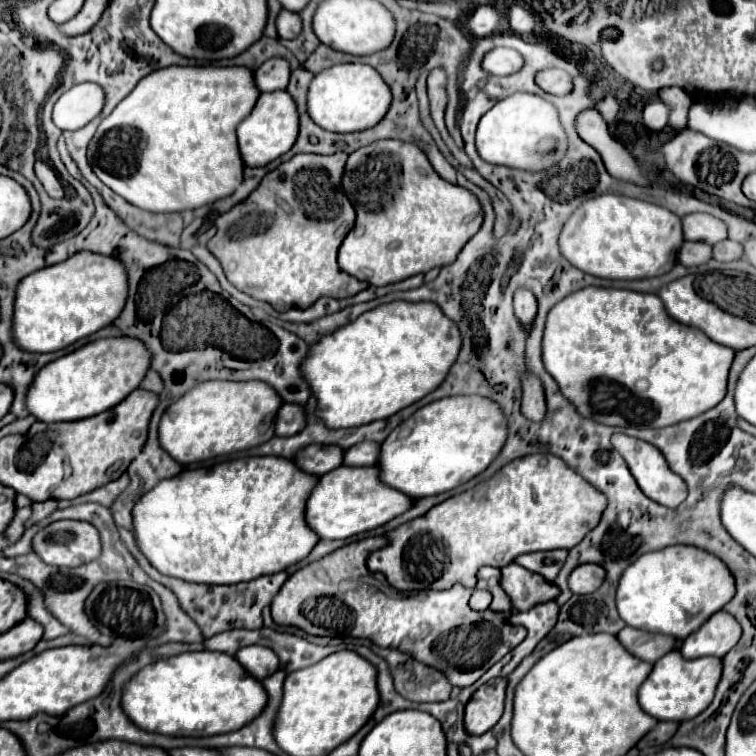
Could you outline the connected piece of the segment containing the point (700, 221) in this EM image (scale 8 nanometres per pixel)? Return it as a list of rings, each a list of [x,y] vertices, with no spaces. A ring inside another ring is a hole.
[[[687,214],[681,218],[685,240],[717,244],[727,238],[727,226],[711,214]]]

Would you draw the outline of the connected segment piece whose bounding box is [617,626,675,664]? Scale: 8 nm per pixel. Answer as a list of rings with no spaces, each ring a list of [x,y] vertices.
[[[625,626],[619,634],[617,634],[619,642],[627,648],[627,652],[631,652],[633,656],[645,660],[645,662],[655,662],[661,656],[665,656],[665,652],[671,652],[675,646],[675,638],[673,636],[663,636],[663,634],[649,634],[643,630],[635,630]]]

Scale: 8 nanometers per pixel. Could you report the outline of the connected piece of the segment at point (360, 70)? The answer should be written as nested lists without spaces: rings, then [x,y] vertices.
[[[335,64],[313,76],[307,92],[311,120],[329,132],[357,132],[375,126],[391,104],[391,90],[367,64]]]

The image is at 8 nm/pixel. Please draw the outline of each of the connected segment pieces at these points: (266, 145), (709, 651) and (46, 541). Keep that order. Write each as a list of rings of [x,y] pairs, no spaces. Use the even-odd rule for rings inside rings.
[[[275,90],[269,94],[261,94],[251,114],[237,126],[239,152],[245,166],[267,166],[271,160],[285,154],[299,132],[299,116],[293,98],[285,90]]]
[[[715,612],[699,630],[687,636],[681,644],[685,658],[717,656],[723,658],[741,638],[739,622],[727,612]]]
[[[61,520],[45,526],[35,534],[31,548],[45,564],[69,568],[87,564],[101,554],[97,528],[77,520]]]

